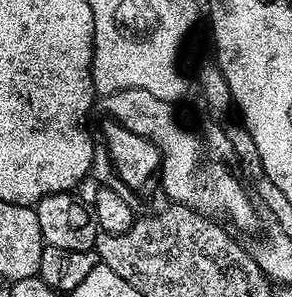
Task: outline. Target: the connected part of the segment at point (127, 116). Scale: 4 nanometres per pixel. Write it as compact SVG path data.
M131 89L112 93L103 98L102 104L111 120L117 121L122 127L130 127L134 135L142 135L142 139L150 139L150 143L158 147L160 152L158 185L164 188L169 202L190 207L205 217L223 219L225 222L233 221L242 229L255 227L256 209L252 206L253 198L245 182L243 180L240 182L224 165L214 166L212 173L208 169L200 169L200 152L203 151L204 145L200 142L199 135L190 126L184 125L179 111L176 110L179 108L173 102L158 99L150 95L150 91Z

